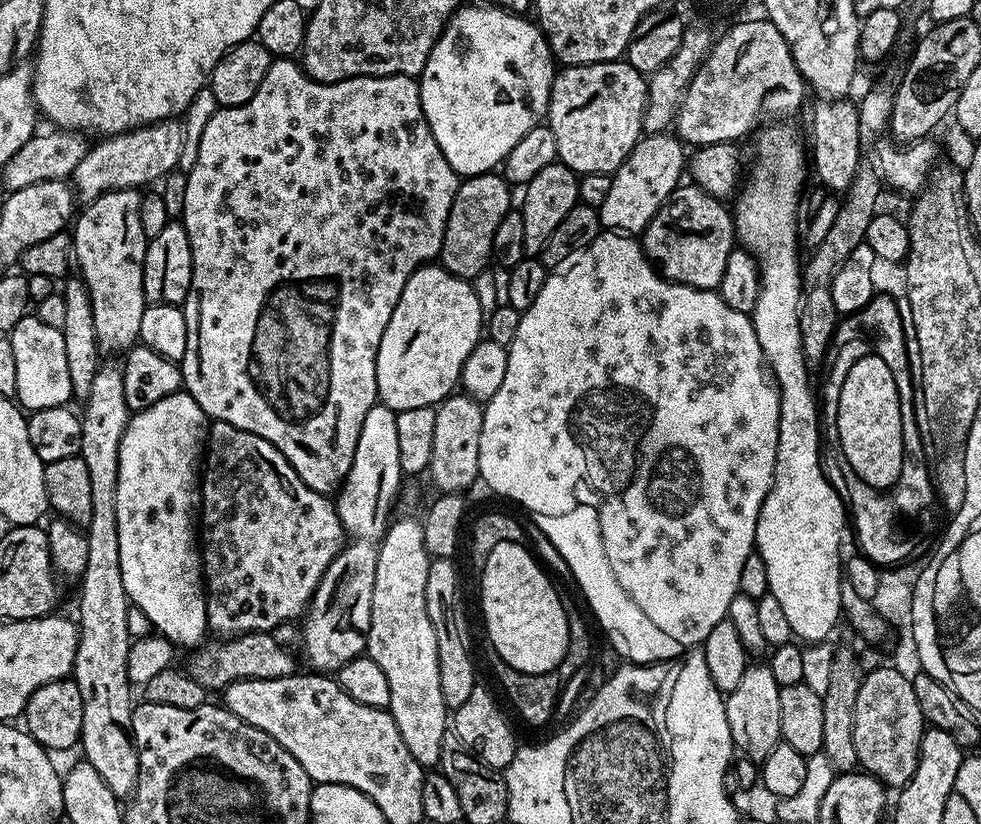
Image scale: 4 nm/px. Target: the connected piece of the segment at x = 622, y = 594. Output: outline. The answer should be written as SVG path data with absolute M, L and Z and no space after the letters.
M572 510L572 514L566 516L551 516L547 523L552 528L552 544L556 547L557 554L568 563L581 594L588 599L597 622L604 627L604 632L618 655L625 656L625 661L633 664L647 665L684 655L685 652L672 638L654 628L630 602L636 596L624 586L620 576L612 576L608 566L614 564L606 564L600 548L600 542L606 540L606 530L598 514L590 510Z

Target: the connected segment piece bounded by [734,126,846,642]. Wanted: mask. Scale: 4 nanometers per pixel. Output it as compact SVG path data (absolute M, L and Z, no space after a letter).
M788 126L768 127L772 128L761 127L755 133L756 152L760 157L752 168L752 177L745 184L743 181L742 187L734 196L734 227L737 241L744 251L756 259L756 265L760 267L760 293L750 314L754 334L758 334L758 346L762 346L764 363L771 372L776 390L780 394L778 454L772 488L762 502L754 550L762 558L762 562L766 562L768 591L774 598L778 598L778 606L782 606L786 618L790 621L793 637L800 642L827 641L836 628L836 619L840 620L842 616L839 602L839 578L842 573L840 539L844 536L846 504L841 493L840 496L836 493L835 486L828 481L828 476L820 465L820 412L816 409L815 398L812 397L812 384L808 381L810 368L804 363L802 350L802 228L796 225L796 215L800 212L800 195L804 192L804 179L810 176L810 168L806 163L805 145L803 148L799 138L790 129L784 128Z

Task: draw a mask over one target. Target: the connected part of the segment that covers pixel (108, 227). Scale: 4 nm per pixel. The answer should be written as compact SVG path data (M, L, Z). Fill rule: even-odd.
M119 188L113 192L104 192L101 196L97 196L95 200L89 200L83 205L82 211L75 217L74 228L76 224L76 232L71 233L72 246L74 249L74 260L78 265L80 264L80 272L78 272L79 279L83 280L84 285L88 288L90 294L90 306L94 310L94 334L98 338L98 346L101 353L108 354L108 352L120 352L133 347L140 339L140 327L142 326L142 314L146 307L144 299L144 259L146 258L146 250L148 249L149 237L145 236L142 230L142 218L140 217L140 202L142 196L135 188Z

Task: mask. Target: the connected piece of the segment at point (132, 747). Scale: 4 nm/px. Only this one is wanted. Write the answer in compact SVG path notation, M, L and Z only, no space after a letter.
M108 362L101 363L100 369L94 374L94 386L90 389L90 398L83 401L82 415L80 416L80 425L82 426L82 446L80 447L80 457L86 462L86 470L90 474L90 506L92 513L90 514L90 522L86 526L86 535L88 545L86 546L86 570L84 575L79 577L80 584L80 616L78 615L78 627L80 629L80 641L78 642L78 650L74 658L74 666L72 667L71 679L76 681L78 686L78 694L82 694L82 730L80 731L79 747L84 748L82 752L83 759L90 762L90 766L94 766L94 770L98 770L98 774L102 774L102 782L106 782L106 786L110 786L110 790L118 798L131 797L133 790L136 788L136 779L138 778L138 754L136 753L136 743L132 740L132 710L134 707L134 699L132 700L133 685L128 682L128 646L130 637L128 635L128 627L126 626L126 614L130 607L130 601L126 594L126 586L122 586L122 558L118 558L118 514L116 513L116 483L118 482L118 450L122 442L122 434L128 425L128 417L130 415L126 406L126 394L122 394L122 378L123 371L119 367L116 368Z

